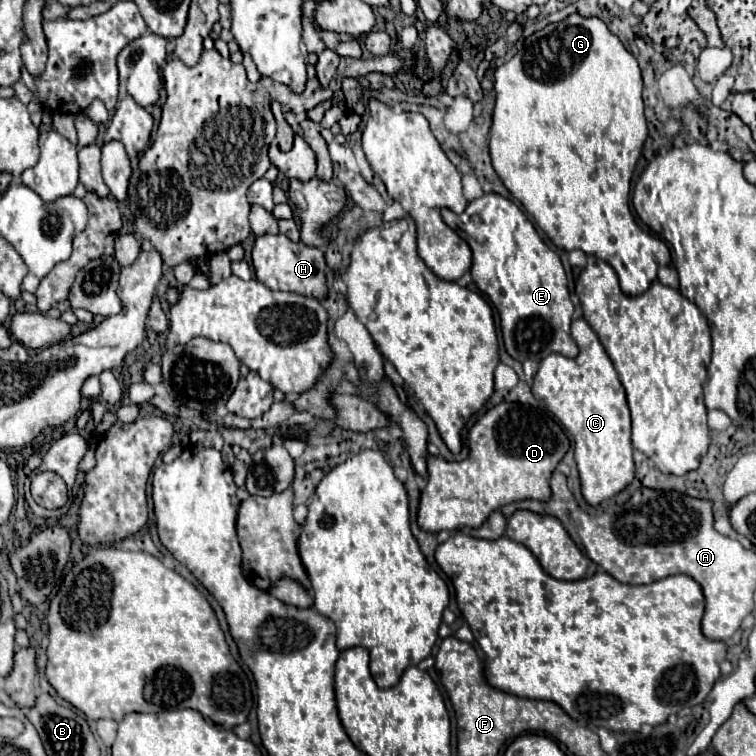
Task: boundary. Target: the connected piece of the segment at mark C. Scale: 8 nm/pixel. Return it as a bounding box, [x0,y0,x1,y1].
[531,319,635,507]

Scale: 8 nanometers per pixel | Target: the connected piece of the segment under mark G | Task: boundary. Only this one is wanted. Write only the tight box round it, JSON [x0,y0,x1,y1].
[489,15,669,295]

